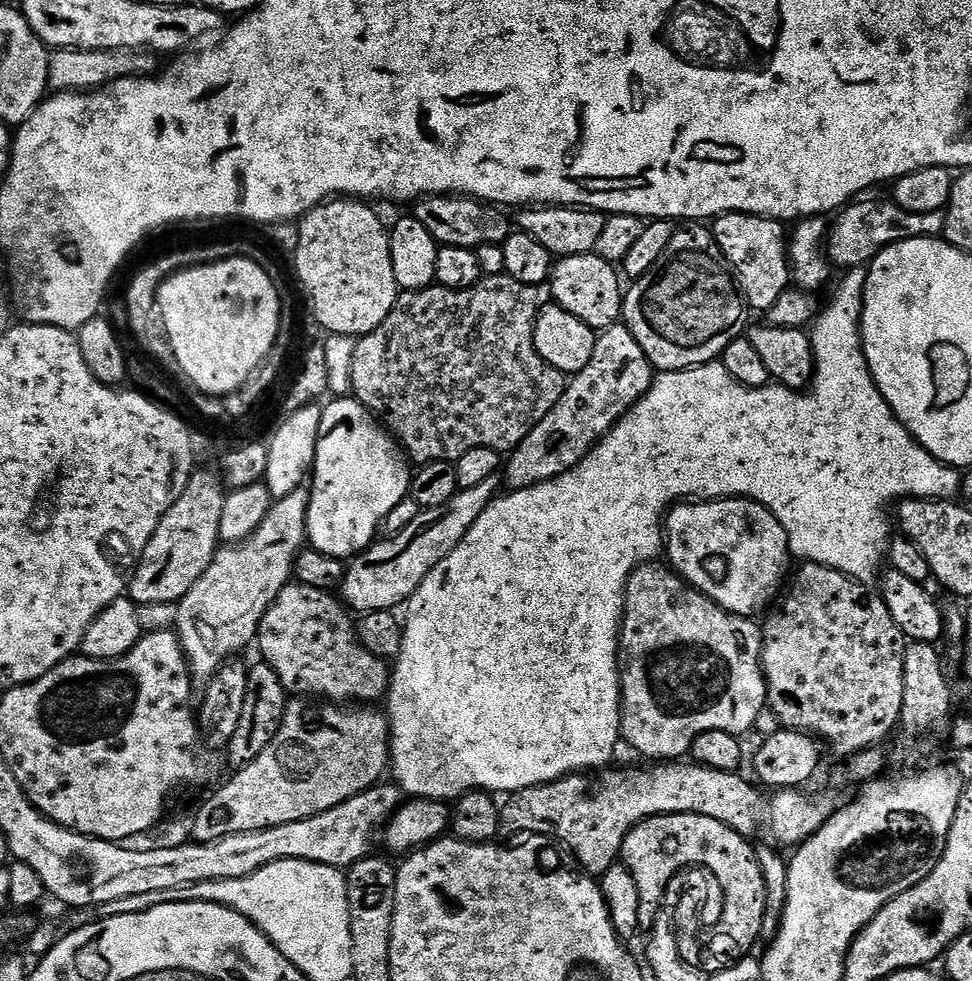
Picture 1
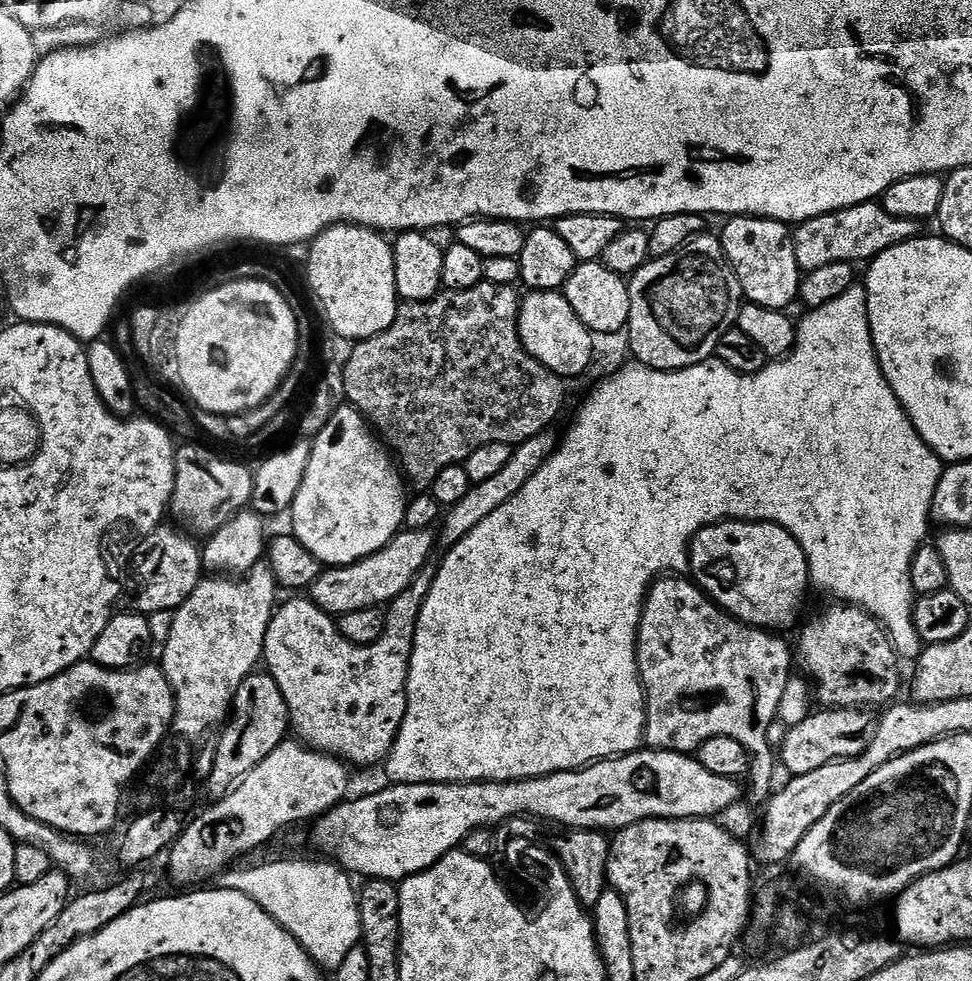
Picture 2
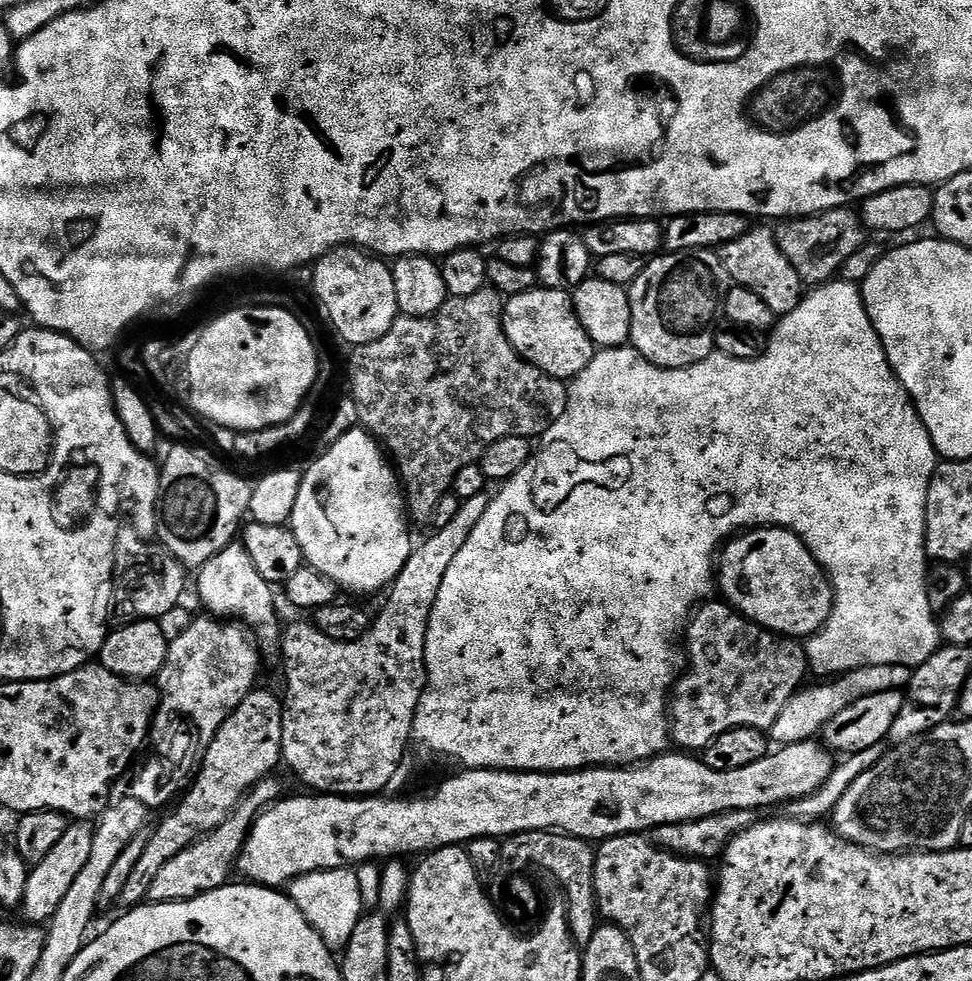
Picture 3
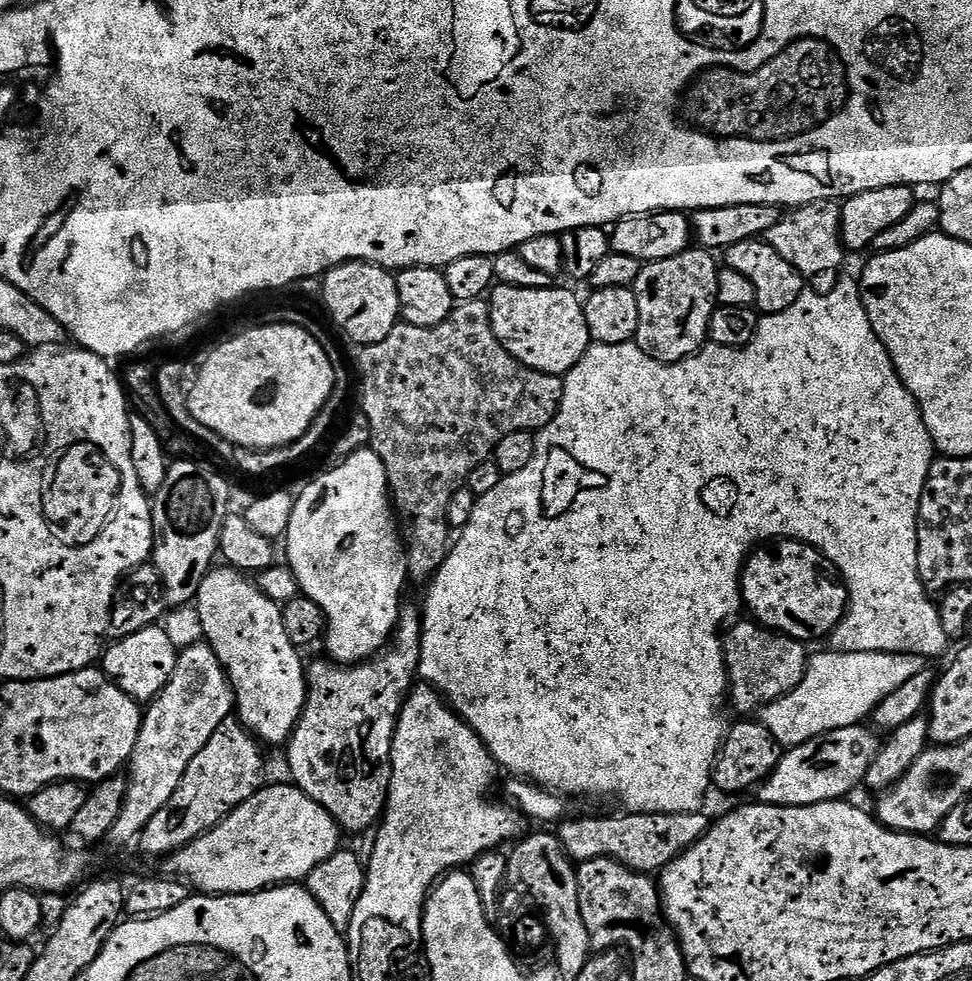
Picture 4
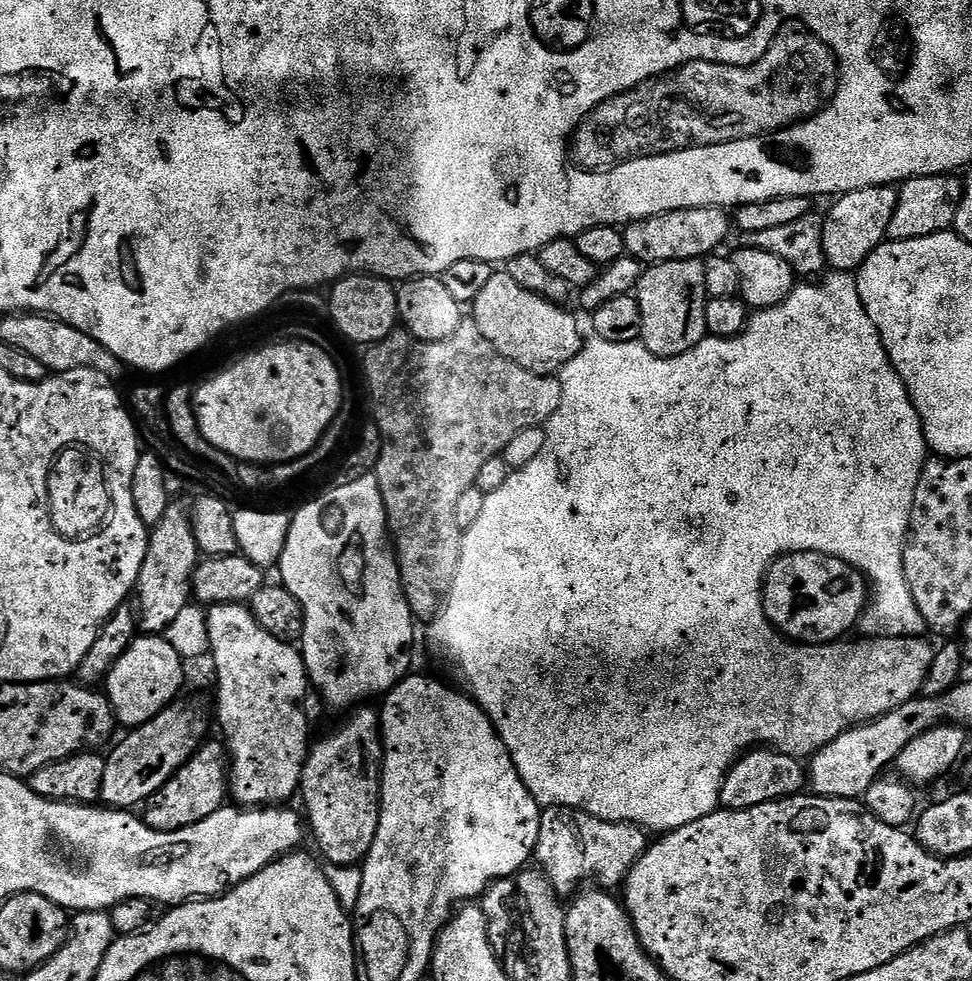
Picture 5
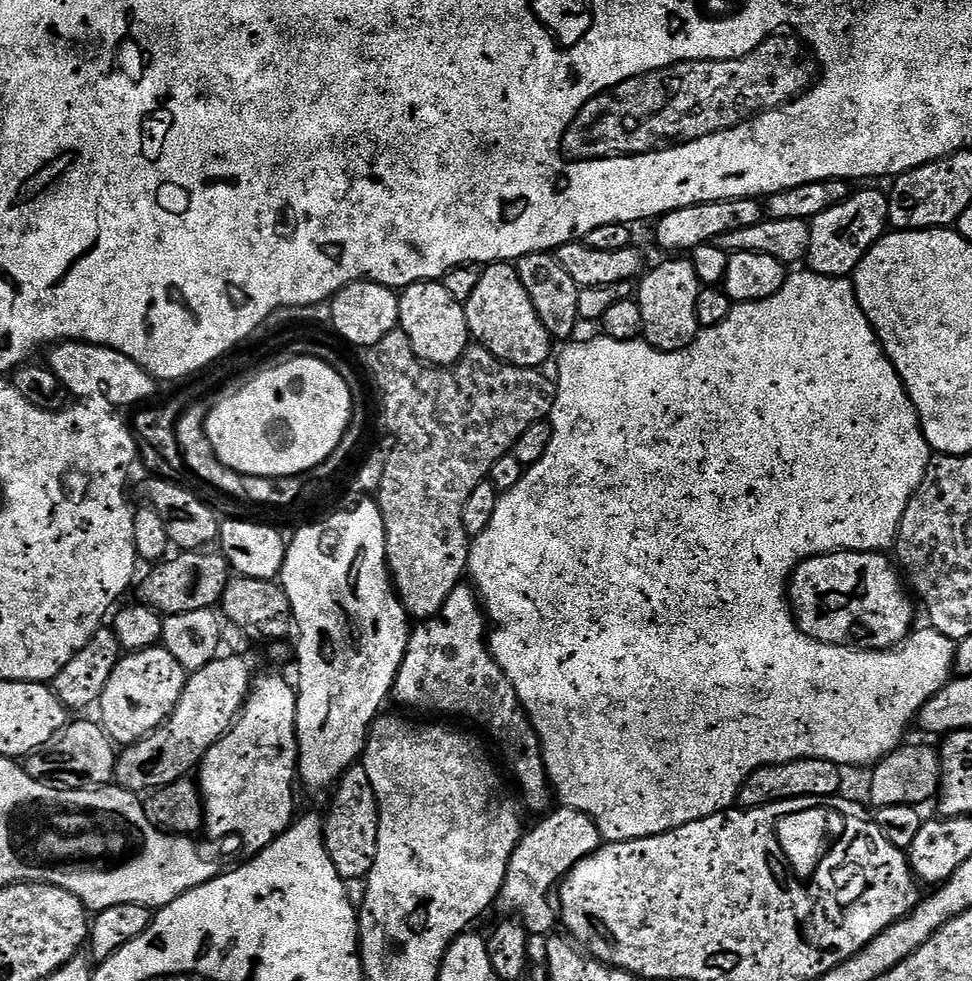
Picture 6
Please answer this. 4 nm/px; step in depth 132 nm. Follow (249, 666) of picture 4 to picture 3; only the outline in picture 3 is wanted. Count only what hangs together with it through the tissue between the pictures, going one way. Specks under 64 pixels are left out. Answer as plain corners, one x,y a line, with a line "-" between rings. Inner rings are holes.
233,542
225,546
210,562
206,562
195,573
196,592
207,611
216,618
227,618
232,622
242,622
250,630
255,643
261,649
275,653
282,639
282,623
276,617
276,596
273,585
258,574
250,554
246,554
243,543

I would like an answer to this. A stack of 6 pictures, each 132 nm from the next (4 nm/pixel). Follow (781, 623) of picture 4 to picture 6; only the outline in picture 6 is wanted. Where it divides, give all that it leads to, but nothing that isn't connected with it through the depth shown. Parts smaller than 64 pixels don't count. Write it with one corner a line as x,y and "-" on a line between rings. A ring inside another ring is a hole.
827,552
824,556
812,556
809,560
803,560
788,581
788,604
800,632
823,644
843,648
892,650
901,644
914,628
914,600
897,565
891,559
888,561
888,558
882,552

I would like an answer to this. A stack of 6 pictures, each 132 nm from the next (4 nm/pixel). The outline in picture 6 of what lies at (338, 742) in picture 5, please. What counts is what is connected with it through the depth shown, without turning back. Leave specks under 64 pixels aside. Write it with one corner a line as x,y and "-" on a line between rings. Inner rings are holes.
353,766
340,777
332,794
332,809
324,820
324,845
345,882
363,881
374,866
378,850
380,811
374,786
370,786
370,777
362,766

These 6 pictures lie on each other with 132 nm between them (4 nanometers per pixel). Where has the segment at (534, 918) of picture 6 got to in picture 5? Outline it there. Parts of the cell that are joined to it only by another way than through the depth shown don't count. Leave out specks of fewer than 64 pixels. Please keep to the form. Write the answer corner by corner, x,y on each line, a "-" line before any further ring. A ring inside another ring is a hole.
558,806
557,808
545,807
540,814
540,829
538,830
538,846
534,853
534,860
539,871
550,878
554,890
562,898
572,898
581,891
587,880
593,880
593,885
604,890
616,890
628,879
630,870
642,858
650,843
650,836
645,829
636,824
615,824
606,822
602,818
594,818
577,808

